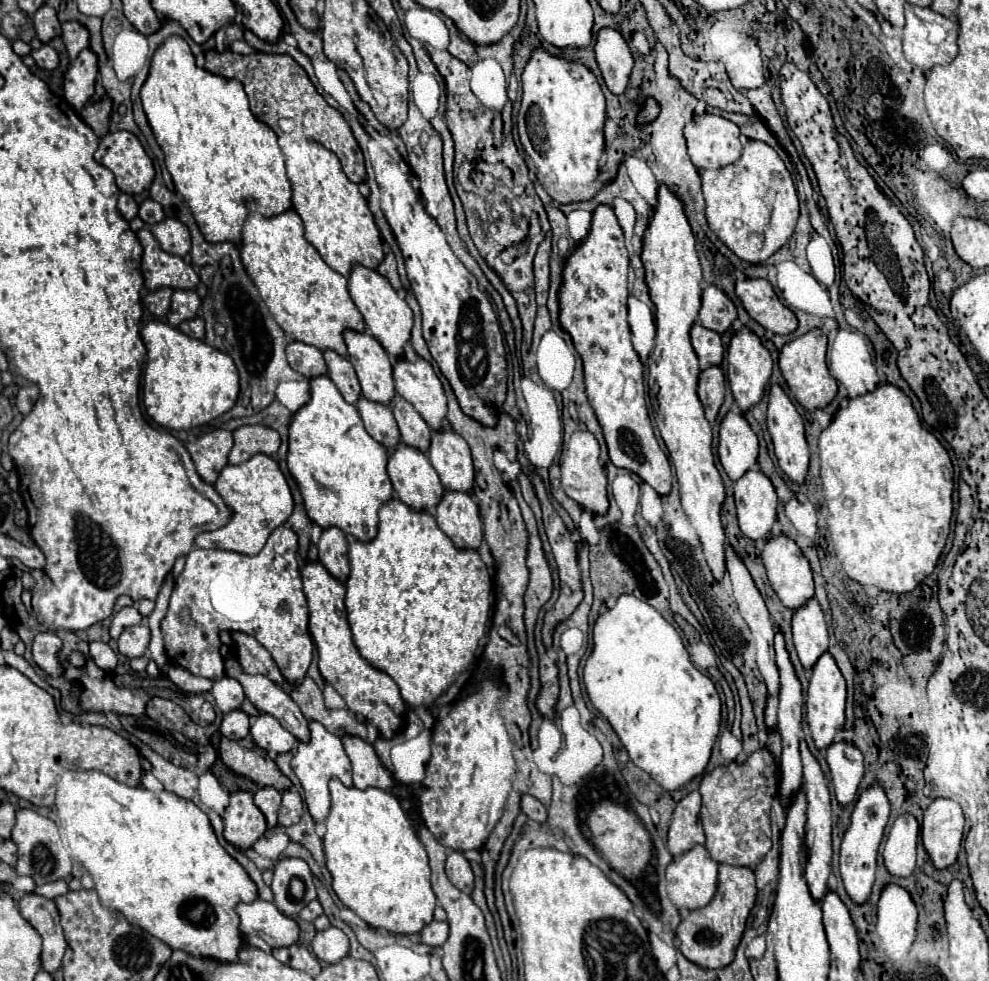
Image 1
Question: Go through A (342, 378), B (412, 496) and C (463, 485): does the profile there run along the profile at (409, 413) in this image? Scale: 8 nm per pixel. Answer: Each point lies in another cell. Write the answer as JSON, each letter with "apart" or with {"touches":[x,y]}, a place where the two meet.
{"A":"apart","B":{"touches":[414,447]},"C":{"touches":[428,443]}}

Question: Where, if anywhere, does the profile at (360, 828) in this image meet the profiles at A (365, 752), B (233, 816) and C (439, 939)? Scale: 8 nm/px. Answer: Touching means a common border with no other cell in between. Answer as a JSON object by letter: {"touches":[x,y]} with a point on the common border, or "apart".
{"A":{"touches":[372,787]},"B":"apart","C":{"touches":[425,925]}}

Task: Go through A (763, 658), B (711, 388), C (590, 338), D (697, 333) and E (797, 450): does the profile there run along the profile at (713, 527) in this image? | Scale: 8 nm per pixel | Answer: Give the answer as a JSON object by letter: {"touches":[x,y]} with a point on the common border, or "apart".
{"A":{"touches":[724,557]},"B":{"touches":[700,400]},"C":{"touches":[645,378]},"D":{"touches":[692,346]},"E":"apart"}

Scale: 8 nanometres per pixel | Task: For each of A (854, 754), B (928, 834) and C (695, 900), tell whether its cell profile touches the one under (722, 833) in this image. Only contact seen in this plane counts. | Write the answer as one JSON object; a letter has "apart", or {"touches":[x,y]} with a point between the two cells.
{"A":"apart","B":"apart","C":{"touches":[710,855]}}

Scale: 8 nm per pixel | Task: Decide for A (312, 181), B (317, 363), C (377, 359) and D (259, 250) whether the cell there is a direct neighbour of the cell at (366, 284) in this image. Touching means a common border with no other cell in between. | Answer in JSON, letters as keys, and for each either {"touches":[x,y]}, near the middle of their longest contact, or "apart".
{"A":{"touches":[363,266]},"B":"apart","C":{"touches":[380,345]},"D":{"touches":[356,305]}}

